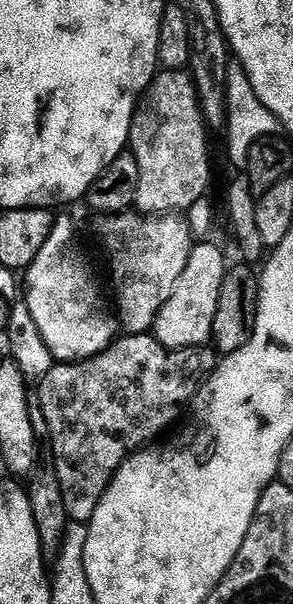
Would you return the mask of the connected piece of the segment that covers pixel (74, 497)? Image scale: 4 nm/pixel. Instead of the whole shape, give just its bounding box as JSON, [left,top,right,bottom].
[36,333,219,523]

